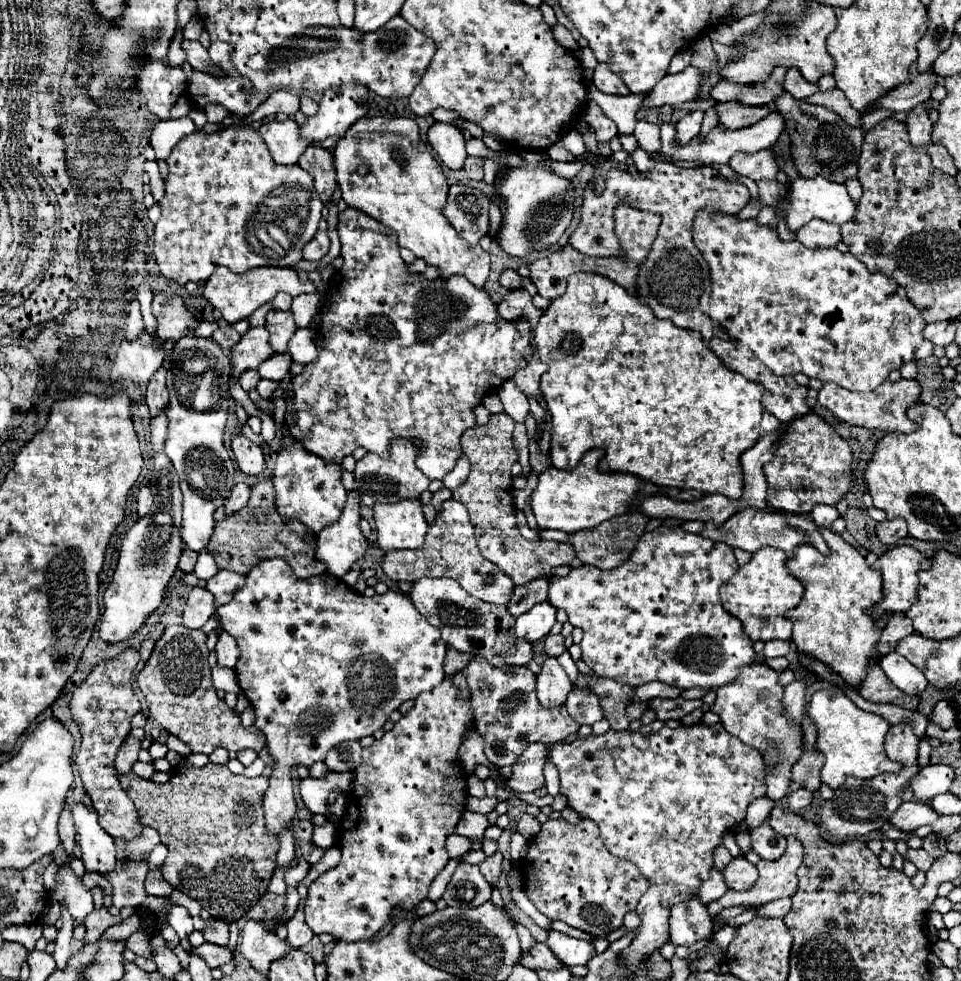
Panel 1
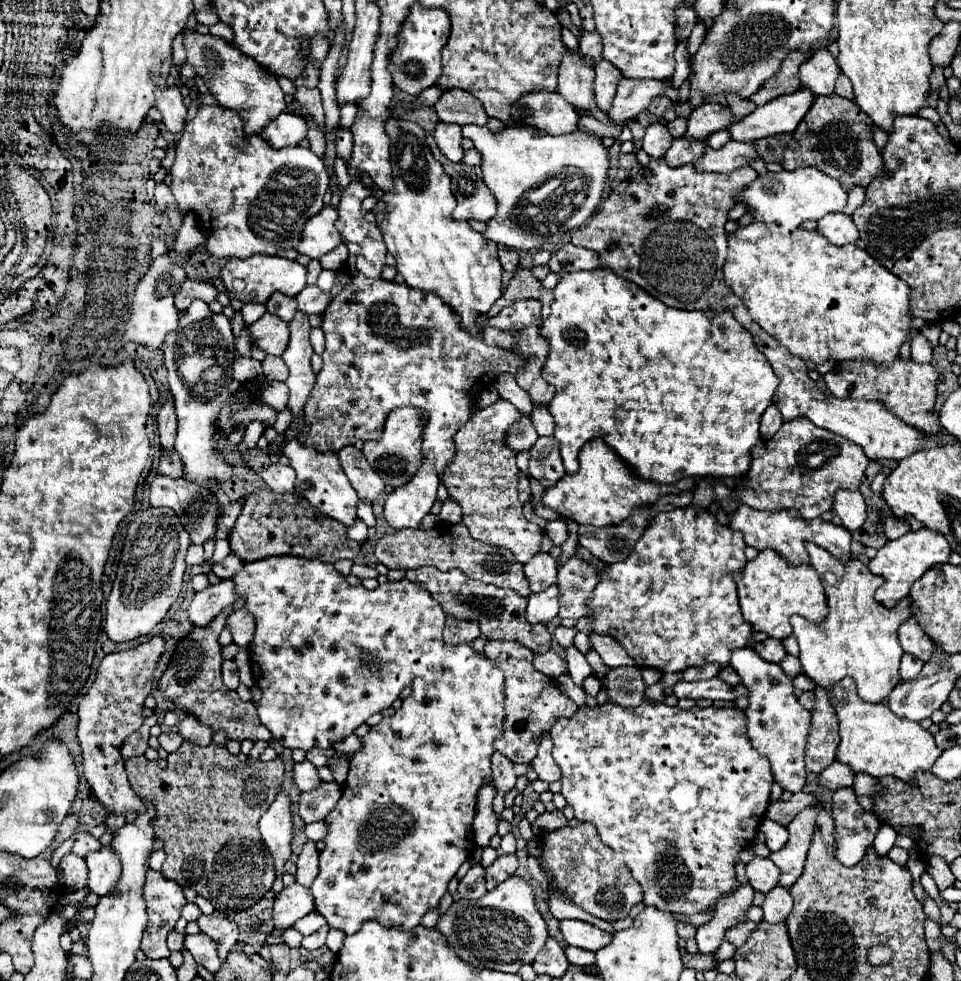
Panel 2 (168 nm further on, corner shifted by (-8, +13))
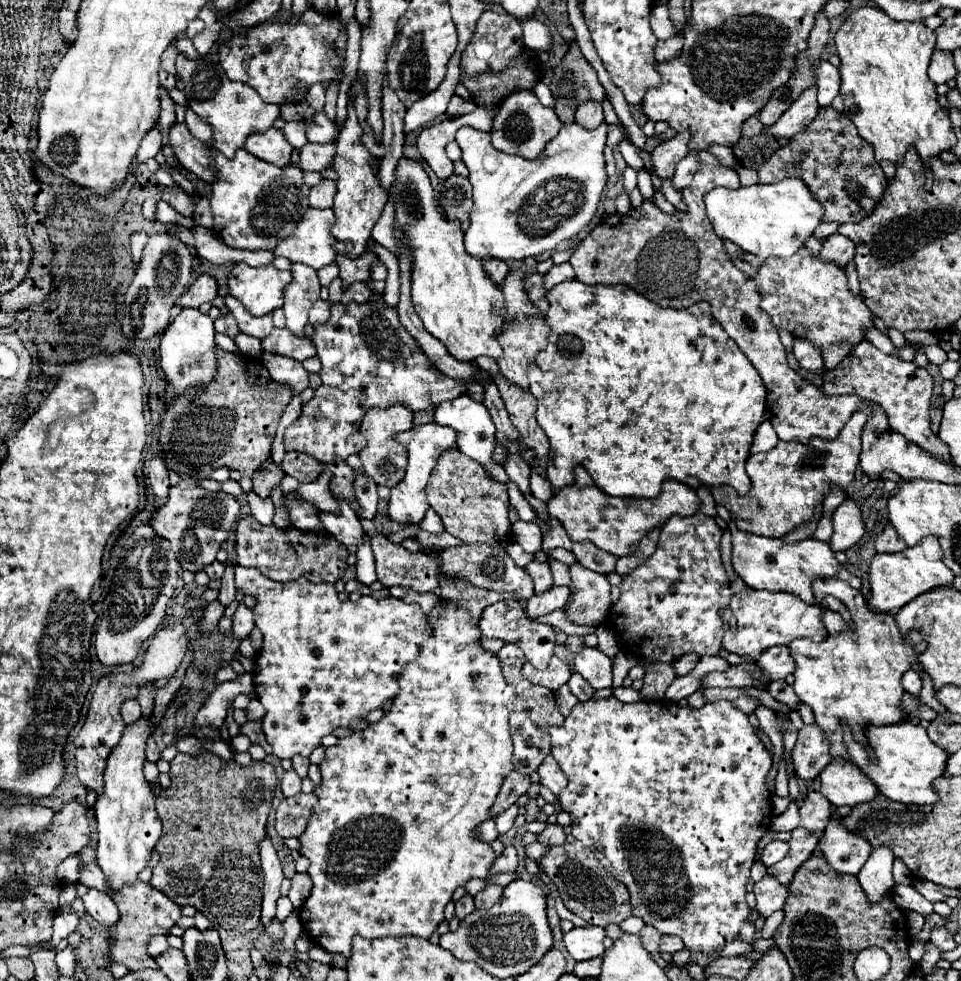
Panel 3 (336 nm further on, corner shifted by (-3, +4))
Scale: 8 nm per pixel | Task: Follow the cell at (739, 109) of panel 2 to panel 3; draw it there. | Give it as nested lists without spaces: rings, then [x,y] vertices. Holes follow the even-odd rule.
[[[756,115],[748,117],[744,123],[742,123],[742,137],[754,137],[754,135],[760,135],[762,131],[762,123],[758,121]]]

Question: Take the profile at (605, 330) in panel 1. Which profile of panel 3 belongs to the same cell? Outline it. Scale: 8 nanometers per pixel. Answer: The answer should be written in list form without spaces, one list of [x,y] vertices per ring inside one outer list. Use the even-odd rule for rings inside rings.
[[[578,279],[564,281],[556,287],[552,287],[546,295],[550,309],[546,313],[546,325],[552,329],[548,337],[548,345],[544,351],[536,355],[536,361],[528,365],[528,379],[530,379],[530,393],[538,399],[538,411],[536,419],[538,425],[544,429],[544,433],[550,439],[550,453],[548,453],[548,467],[546,477],[556,487],[570,485],[574,481],[574,467],[584,465],[588,473],[592,475],[594,483],[614,497],[658,497],[662,483],[668,479],[674,479],[678,483],[684,483],[692,489],[706,485],[732,485],[740,495],[746,495],[750,491],[750,479],[744,469],[744,463],[750,455],[750,445],[756,427],[760,425],[764,417],[766,407],[766,387],[758,375],[758,371],[752,367],[752,363],[742,355],[742,351],[736,347],[736,343],[728,337],[728,333],[722,329],[722,325],[714,319],[710,313],[710,305],[706,301],[696,303],[690,309],[664,309],[656,307],[652,301],[644,299],[640,293],[634,293],[632,289],[624,285],[586,285]]]

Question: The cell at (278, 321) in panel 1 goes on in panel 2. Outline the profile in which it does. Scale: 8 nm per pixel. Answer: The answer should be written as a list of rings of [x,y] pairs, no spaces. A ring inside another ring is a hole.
[[[305,286],[295,298],[297,298],[299,310],[303,314],[311,316],[311,314],[323,314],[325,308],[329,306],[329,302],[333,300],[333,294],[321,292],[317,286]]]

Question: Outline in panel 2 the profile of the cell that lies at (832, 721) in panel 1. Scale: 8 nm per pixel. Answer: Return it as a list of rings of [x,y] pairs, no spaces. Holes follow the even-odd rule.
[[[845,680],[831,688],[831,704],[839,718],[841,744],[837,750],[837,760],[851,766],[855,772],[865,772],[869,776],[895,776],[905,784],[913,784],[915,772],[927,772],[935,760],[941,756],[941,750],[935,744],[935,738],[929,730],[921,728],[919,722],[907,722],[895,716],[887,704],[869,704],[861,700],[853,688],[849,690]]]

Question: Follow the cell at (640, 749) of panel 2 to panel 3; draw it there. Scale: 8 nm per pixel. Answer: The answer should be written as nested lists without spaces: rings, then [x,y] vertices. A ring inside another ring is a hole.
[[[614,695],[608,699],[590,699],[586,703],[576,703],[572,713],[566,717],[564,725],[548,727],[552,739],[552,757],[558,761],[560,769],[568,777],[568,785],[560,791],[558,799],[562,809],[572,817],[572,835],[588,849],[594,851],[600,865],[610,871],[618,881],[622,881],[630,891],[632,915],[644,919],[644,923],[656,927],[662,933],[678,935],[686,949],[712,953],[724,947],[728,941],[738,937],[742,923],[748,919],[750,909],[746,905],[746,881],[750,879],[750,865],[756,857],[756,843],[770,829],[772,823],[772,797],[766,789],[766,775],[772,765],[772,757],[766,745],[754,733],[748,717],[736,711],[732,703],[706,703],[702,709],[678,707],[676,703],[622,703]]]

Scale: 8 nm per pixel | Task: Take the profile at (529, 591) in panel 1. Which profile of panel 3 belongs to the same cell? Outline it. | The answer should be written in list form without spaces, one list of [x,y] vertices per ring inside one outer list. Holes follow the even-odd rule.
[[[534,559],[534,561],[530,561],[524,569],[526,569],[526,573],[532,577],[532,581],[534,581],[534,593],[536,593],[536,595],[548,591],[548,589],[554,585],[548,563],[540,563],[540,561]]]

